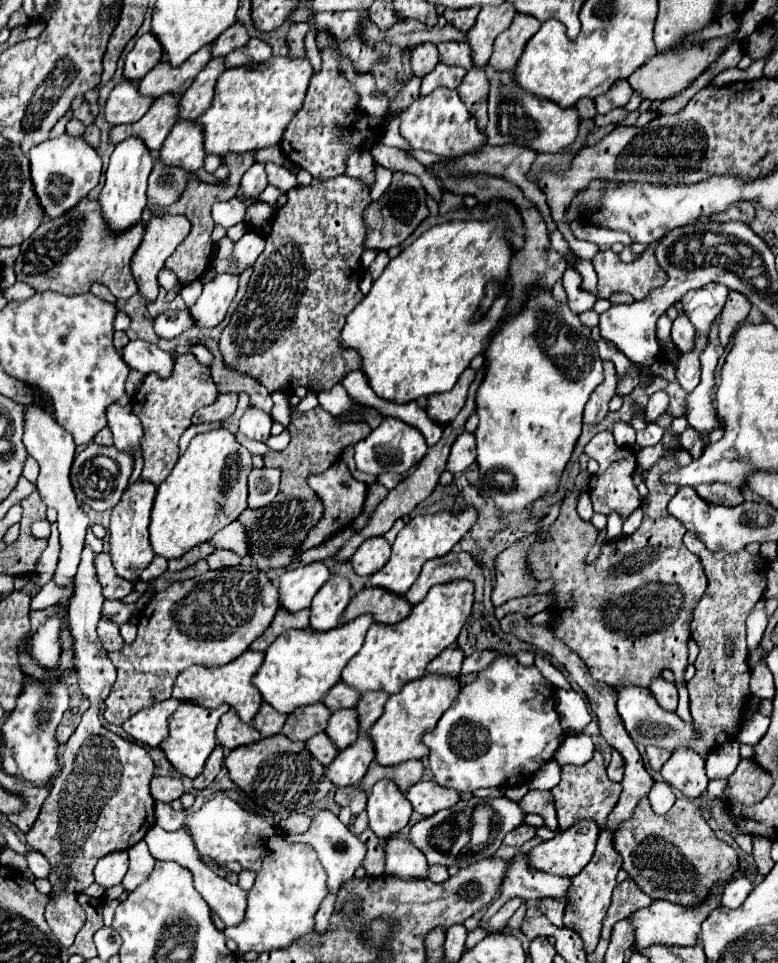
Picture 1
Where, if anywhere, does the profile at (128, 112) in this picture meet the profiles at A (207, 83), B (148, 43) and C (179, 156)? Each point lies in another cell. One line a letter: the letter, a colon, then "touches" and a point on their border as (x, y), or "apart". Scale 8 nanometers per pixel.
A: apart
B: touches (131, 79)
C: apart

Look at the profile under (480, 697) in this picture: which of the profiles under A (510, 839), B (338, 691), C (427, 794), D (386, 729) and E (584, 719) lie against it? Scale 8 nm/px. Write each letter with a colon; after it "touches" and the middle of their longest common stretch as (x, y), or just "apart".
A: apart
B: apart
C: touches (445, 786)
D: touches (437, 722)
E: touches (558, 713)

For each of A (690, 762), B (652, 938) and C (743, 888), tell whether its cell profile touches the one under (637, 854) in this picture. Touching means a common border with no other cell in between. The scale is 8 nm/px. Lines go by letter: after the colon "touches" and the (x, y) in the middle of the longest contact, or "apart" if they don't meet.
A: touches (691, 798)
B: touches (689, 907)
C: touches (732, 877)

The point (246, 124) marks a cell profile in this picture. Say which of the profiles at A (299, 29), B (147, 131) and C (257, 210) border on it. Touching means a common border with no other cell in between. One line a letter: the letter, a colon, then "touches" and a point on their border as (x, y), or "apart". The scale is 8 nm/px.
A: touches (296, 57)
B: apart
C: apart

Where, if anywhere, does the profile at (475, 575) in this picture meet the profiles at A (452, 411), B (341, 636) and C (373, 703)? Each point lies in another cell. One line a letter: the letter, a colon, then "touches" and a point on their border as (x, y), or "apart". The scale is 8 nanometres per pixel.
A: apart
B: apart
C: apart

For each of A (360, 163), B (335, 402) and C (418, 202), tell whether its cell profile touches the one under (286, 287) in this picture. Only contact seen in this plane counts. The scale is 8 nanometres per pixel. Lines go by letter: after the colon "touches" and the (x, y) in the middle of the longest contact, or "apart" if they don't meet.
A: touches (358, 178)
B: touches (329, 388)
C: touches (366, 224)

